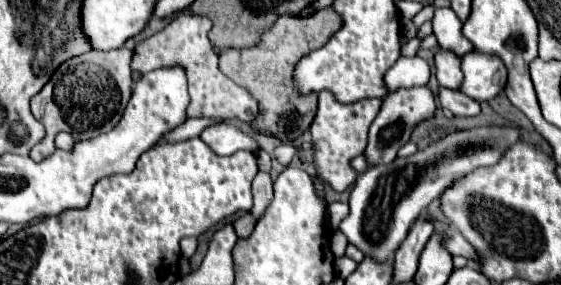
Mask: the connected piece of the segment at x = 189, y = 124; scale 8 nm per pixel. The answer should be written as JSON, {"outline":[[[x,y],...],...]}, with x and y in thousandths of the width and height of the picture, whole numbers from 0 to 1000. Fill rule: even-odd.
{"outline":[[[333,414],[305,470],[294,470],[287,498],[319,498],[319,491],[348,484],[358,470],[358,449],[369,449],[373,435],[383,435],[383,428],[394,428],[394,414]]]}

